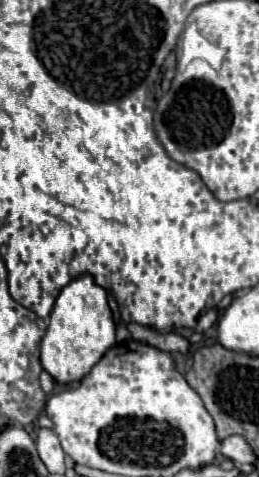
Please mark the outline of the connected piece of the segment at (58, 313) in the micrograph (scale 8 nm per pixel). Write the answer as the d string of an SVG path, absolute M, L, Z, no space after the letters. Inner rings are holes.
M90 276L72 280L68 286L64 286L52 308L50 324L42 338L42 368L58 384L72 384L82 380L88 370L104 356L104 352L114 346L114 330L116 326L112 320L112 310L108 306L106 290L96 286Z

